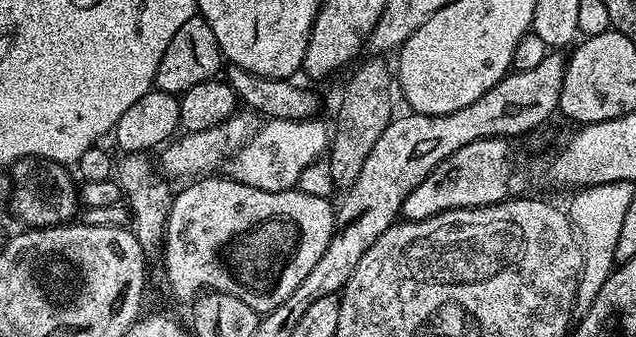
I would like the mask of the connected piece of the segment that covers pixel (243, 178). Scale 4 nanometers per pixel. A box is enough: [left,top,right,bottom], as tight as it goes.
[224,119,328,193]

